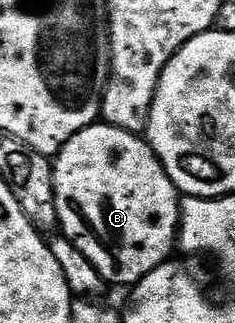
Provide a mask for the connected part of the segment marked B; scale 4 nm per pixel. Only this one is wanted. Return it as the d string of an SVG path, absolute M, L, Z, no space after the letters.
M95 124L76 132L52 165L61 237L76 244L111 287L132 288L173 255L182 198L145 137Z

